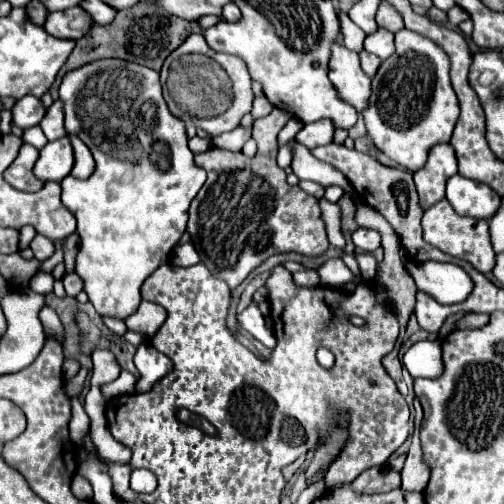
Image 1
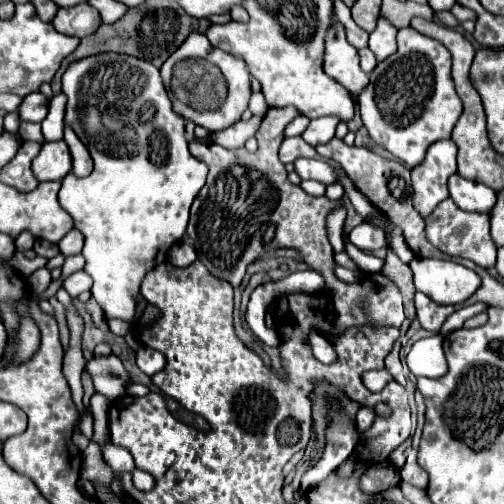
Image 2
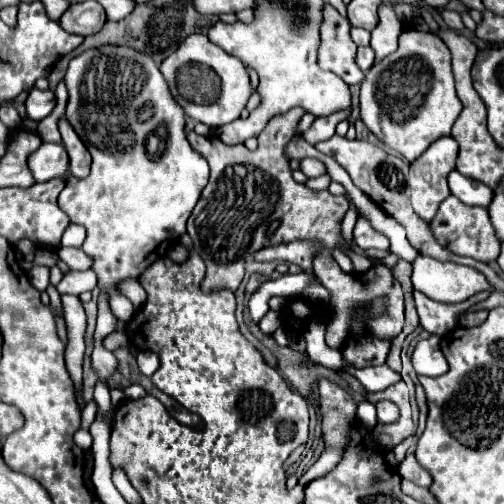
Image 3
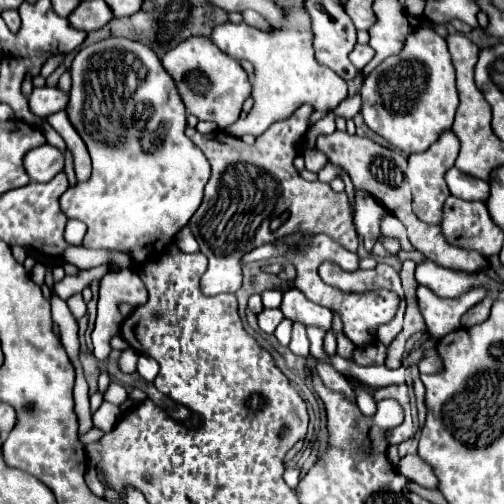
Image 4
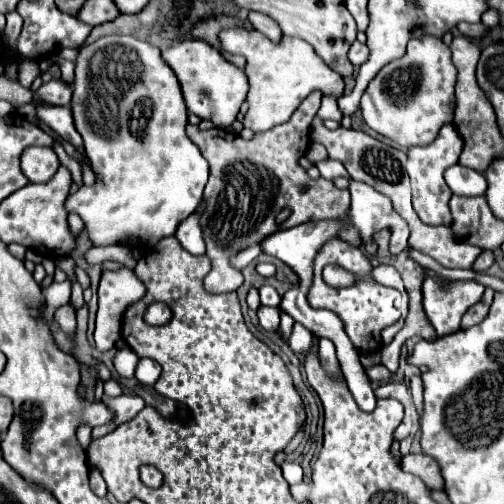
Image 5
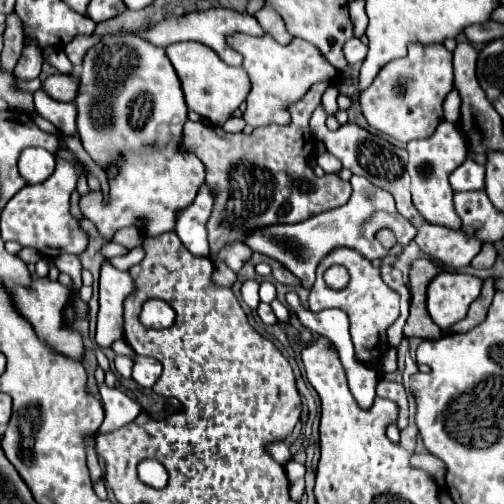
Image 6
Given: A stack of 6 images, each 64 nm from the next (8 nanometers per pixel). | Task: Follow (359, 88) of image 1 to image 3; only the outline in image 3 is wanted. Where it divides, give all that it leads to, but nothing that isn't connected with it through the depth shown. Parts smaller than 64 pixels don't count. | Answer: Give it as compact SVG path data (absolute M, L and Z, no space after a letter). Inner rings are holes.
M324 4L320 24L320 48L318 64L322 70L338 74L346 84L360 84L364 72L354 62L356 44L350 38L350 22L332 4Z

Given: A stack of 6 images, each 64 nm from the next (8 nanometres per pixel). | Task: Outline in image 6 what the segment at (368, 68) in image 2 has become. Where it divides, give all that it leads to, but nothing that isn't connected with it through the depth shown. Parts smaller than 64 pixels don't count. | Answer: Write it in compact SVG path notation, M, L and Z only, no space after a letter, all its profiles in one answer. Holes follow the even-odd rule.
M352 38L348 40L348 44L344 44L344 58L354 64L354 62L362 62L366 58L366 46L358 40L358 38Z

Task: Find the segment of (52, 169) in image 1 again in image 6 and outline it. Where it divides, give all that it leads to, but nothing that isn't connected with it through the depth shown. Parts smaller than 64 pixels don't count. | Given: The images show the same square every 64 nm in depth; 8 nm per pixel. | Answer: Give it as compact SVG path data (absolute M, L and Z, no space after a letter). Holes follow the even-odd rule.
M28 148L18 158L20 176L28 184L40 184L54 172L54 156L44 148Z

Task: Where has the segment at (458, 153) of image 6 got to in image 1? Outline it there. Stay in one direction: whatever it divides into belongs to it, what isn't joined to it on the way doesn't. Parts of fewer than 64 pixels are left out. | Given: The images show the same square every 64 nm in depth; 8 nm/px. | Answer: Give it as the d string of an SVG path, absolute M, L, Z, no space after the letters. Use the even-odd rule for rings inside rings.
M436 144L428 154L428 162L424 168L414 172L414 184L420 196L422 210L428 210L432 204L444 198L446 180L458 172L456 154L452 152L452 144Z

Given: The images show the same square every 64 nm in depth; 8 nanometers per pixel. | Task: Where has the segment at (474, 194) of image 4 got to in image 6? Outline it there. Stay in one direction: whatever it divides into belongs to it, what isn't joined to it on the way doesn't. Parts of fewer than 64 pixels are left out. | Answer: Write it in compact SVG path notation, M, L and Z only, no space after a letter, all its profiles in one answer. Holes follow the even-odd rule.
M466 160L450 174L450 184L454 192L468 192L484 188L484 164L476 164L474 160Z

